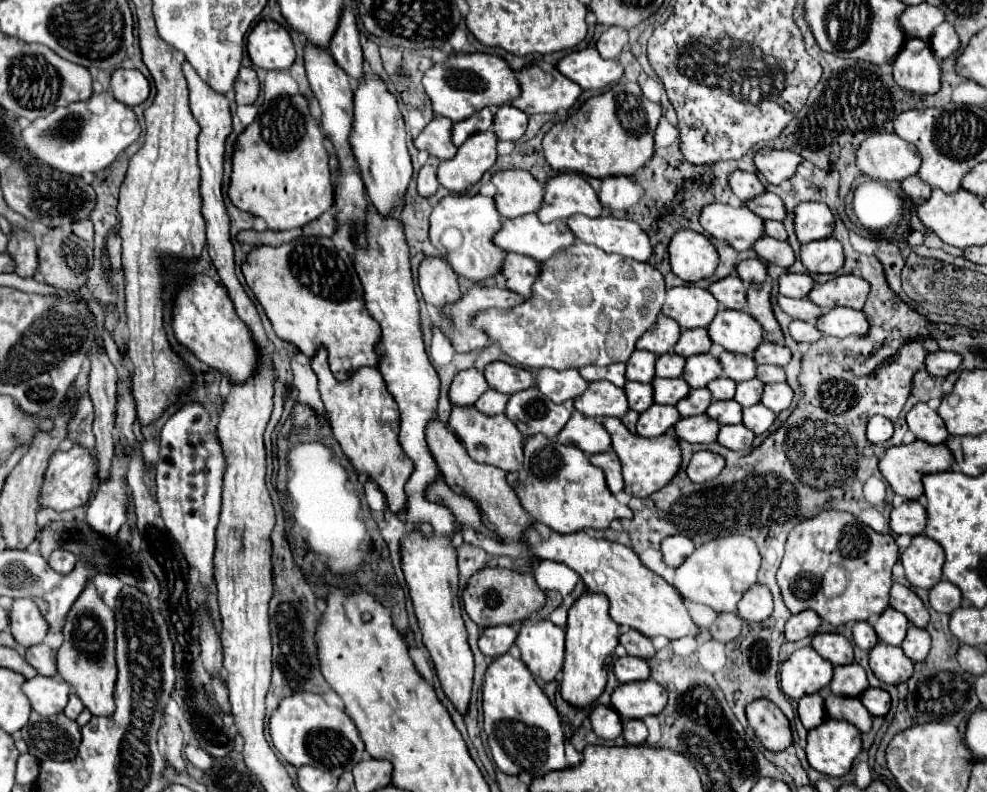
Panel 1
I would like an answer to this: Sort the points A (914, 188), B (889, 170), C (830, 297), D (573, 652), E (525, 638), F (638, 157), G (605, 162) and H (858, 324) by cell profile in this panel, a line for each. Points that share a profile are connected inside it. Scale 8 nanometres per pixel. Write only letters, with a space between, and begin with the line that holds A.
A
B
C
D
E
F G
H

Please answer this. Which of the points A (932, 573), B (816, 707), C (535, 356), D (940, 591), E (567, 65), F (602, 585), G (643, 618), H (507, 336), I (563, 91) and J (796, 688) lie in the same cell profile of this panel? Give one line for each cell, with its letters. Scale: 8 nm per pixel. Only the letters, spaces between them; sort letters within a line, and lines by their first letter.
A
B
C H
D
E
F G
I
J

